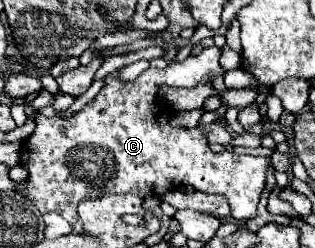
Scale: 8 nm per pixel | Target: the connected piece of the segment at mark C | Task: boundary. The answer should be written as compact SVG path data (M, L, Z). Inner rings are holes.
M210 46L210 48L204 48L204 52L200 52L198 56L188 56L184 62L180 64L170 64L166 70L144 70L134 82L118 82L114 76L106 76L106 84L102 86L102 90L96 94L96 98L92 102L88 102L74 118L46 118L42 114L36 116L36 130L32 132L32 136L28 136L28 140L22 144L22 154L20 154L20 166L28 172L28 178L26 182L18 182L16 184L16 190L20 194L24 194L30 202L34 202L34 206L46 214L46 212L56 212L60 216L64 216L72 226L74 226L74 232L82 232L82 223L77 213L77 206L86 200L86 198L98 198L100 194L122 194L122 192L130 192L130 194L142 194L142 196L148 196L148 194L164 194L168 190L176 190L184 184L192 184L196 190L200 192L212 192L212 194L224 194L228 200L230 200L230 209L231 216L236 218L236 220L248 220L248 218L254 218L256 216L256 208L258 208L258 202L260 202L260 194L266 186L266 174L268 170L272 168L272 162L270 162L270 156L242 156L242 154L236 154L236 152L220 152L220 154L214 154L210 148L208 148L208 136L204 134L202 128L172 128L170 126L170 118L172 116L172 110L165 104L165 110L158 99L158 86L160 84L170 84L172 87L181 87L181 88L194 88L201 81L204 80L213 80L216 76L221 73L226 73L226 70L220 65L220 48L216 46ZM162 152L164 156L168 158L170 166L162 166Z

